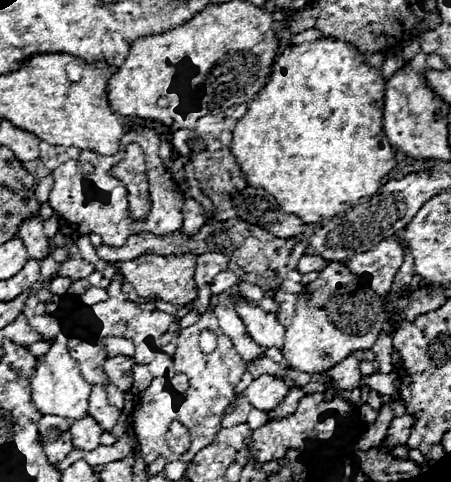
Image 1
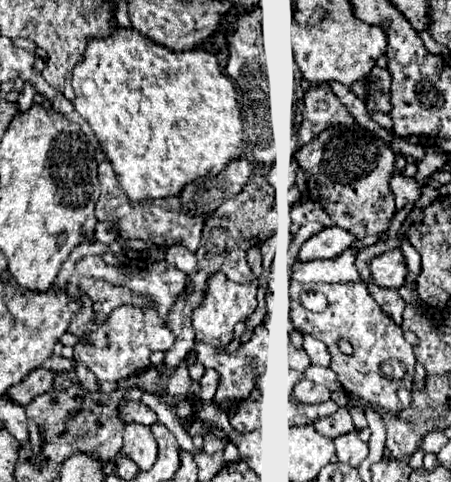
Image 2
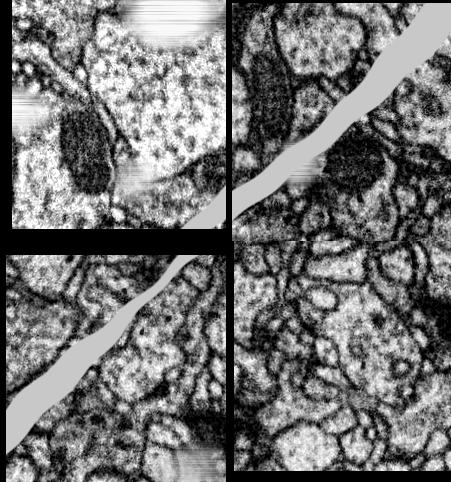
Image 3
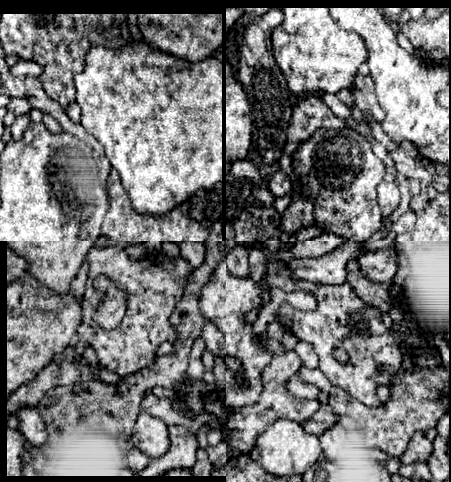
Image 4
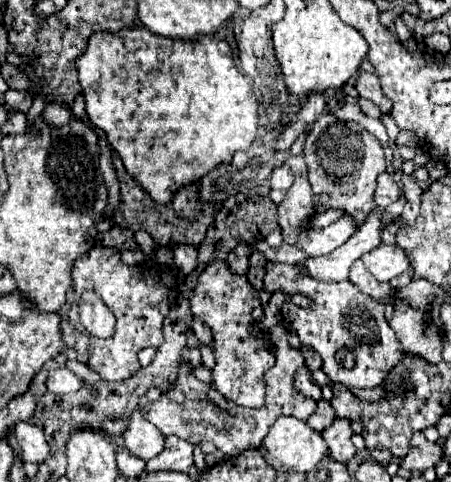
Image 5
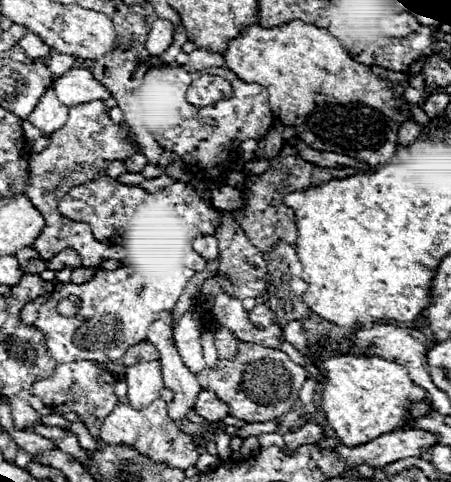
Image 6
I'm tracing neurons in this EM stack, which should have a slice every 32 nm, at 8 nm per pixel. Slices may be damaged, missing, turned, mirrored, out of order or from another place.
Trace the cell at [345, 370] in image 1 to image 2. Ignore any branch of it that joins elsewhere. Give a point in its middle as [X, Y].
[406, 190]

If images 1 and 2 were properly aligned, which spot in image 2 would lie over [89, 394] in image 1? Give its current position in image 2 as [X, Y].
[316, 431]

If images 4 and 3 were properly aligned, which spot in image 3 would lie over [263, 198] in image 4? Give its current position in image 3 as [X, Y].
[279, 200]

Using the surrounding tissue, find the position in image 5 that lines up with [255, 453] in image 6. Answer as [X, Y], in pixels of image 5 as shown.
[409, 131]

